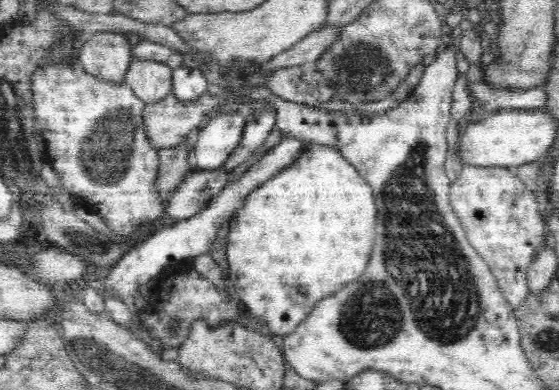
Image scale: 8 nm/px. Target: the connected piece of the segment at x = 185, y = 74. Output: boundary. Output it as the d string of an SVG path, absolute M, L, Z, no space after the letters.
M180 65L173 68L172 91L176 100L182 104L197 101L211 86L206 82L204 74L197 68Z

